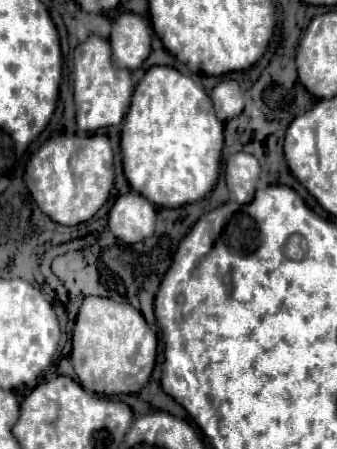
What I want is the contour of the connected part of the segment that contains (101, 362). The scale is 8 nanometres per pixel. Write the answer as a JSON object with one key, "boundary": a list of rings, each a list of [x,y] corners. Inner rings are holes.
{"boundary":[[[88,296],[72,332],[72,366],[86,390],[96,394],[136,394],[148,382],[156,361],[156,334],[140,310],[126,302]]]}

